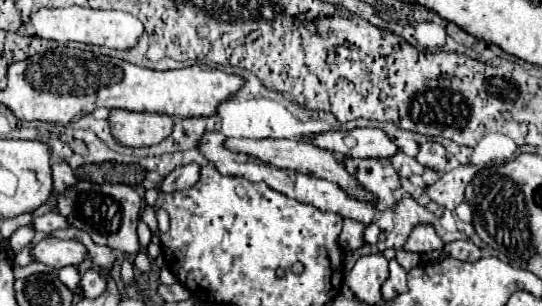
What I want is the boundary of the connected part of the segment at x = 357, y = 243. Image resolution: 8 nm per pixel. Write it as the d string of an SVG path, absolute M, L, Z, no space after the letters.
M344 220L344 228L340 234L340 244L344 250L356 250L362 246L362 230L364 226L354 220Z

